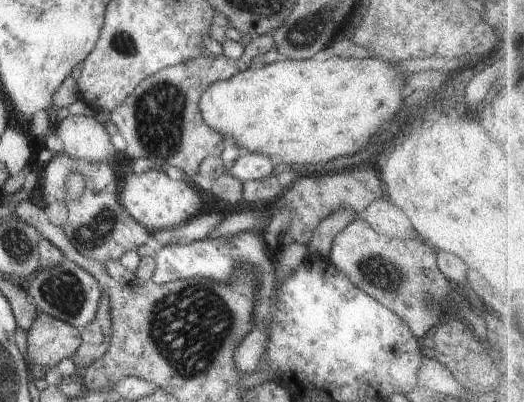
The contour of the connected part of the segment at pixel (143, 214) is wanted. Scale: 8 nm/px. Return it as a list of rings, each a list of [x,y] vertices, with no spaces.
[[[152,169],[140,175],[134,172],[128,173],[122,187],[119,193],[120,203],[140,225],[150,232],[186,223],[200,214],[202,209],[198,187],[193,182],[186,183],[183,180],[171,179],[162,169]]]

